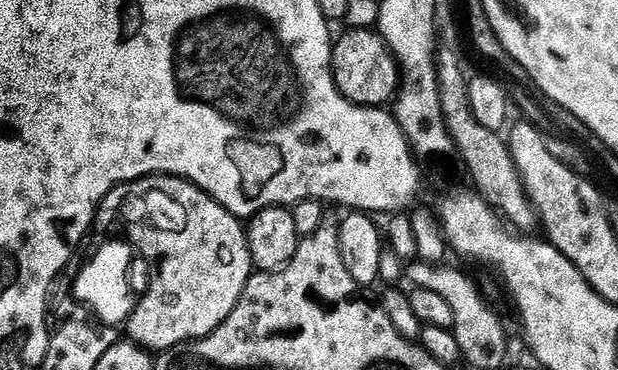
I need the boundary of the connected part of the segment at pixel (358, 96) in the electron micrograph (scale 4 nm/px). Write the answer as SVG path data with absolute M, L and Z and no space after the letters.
M350 29L337 36L330 58L338 92L362 107L385 108L400 90L400 66L389 45L374 29Z

